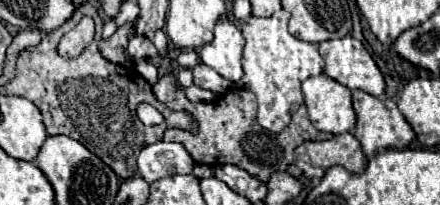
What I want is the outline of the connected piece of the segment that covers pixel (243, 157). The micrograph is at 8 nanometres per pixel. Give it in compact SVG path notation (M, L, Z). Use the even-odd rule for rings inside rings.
M165 74L155 86L153 92L157 100L165 102L171 110L181 110L185 108L191 112L199 124L199 134L193 136L191 132L183 130L167 130L163 140L169 142L179 142L185 146L185 150L191 154L195 164L207 164L207 166L223 166L223 164L233 164L243 170L247 170L253 178L267 182L273 172L285 170L293 174L295 178L301 176L301 170L295 168L293 164L293 150L303 142L303 138L297 134L293 128L285 128L281 134L267 132L257 124L257 100L251 90L237 88L223 98L213 100L213 102L191 102L185 96L183 86L177 82L175 74Z

